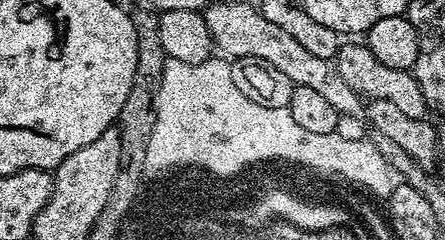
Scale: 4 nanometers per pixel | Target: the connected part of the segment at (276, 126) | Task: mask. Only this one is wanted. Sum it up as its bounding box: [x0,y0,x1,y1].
[150,57,396,197]

